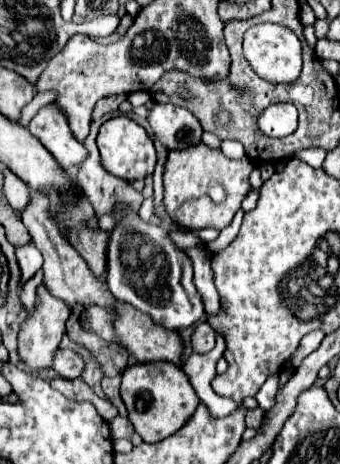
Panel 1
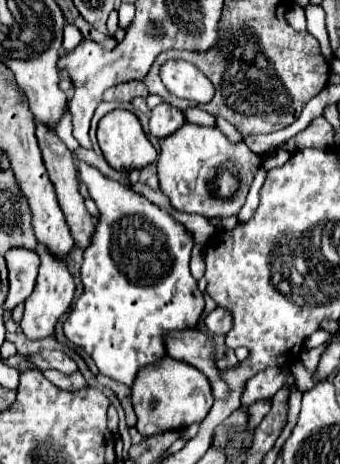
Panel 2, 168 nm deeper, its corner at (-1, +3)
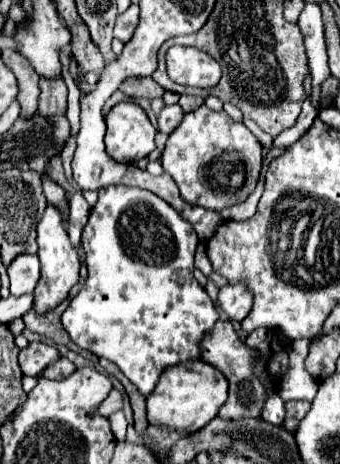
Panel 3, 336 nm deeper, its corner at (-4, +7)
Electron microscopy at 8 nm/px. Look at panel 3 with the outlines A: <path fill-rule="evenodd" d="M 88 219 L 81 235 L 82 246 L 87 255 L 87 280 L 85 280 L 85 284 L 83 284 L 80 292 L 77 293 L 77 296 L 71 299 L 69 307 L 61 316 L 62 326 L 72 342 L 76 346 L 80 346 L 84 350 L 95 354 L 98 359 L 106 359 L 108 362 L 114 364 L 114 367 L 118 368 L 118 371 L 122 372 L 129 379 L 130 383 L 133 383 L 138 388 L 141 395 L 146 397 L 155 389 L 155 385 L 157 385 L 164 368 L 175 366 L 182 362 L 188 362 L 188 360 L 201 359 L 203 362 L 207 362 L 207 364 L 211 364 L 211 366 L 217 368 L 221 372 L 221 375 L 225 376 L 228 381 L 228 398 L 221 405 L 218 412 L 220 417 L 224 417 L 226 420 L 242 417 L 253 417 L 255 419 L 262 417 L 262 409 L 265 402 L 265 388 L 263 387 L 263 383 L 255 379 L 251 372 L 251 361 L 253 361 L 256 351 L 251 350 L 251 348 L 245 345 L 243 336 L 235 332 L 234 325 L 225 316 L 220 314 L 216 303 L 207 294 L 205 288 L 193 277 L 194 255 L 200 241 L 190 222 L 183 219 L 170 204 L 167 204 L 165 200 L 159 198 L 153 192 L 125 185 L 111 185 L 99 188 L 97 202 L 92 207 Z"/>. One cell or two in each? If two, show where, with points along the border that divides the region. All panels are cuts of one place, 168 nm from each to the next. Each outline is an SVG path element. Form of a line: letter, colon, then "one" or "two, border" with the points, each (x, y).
A: two, border (221, 314), (217, 321), (202, 335), (197, 344), (200, 358)

